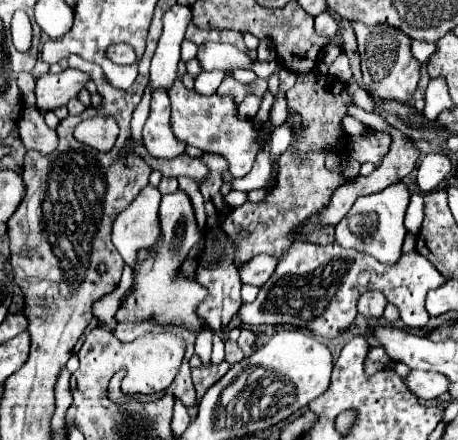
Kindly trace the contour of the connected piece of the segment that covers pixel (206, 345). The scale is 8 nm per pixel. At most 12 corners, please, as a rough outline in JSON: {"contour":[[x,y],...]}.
{"contour":[[212,333],[198,335],[195,353],[208,364],[212,352]]}

